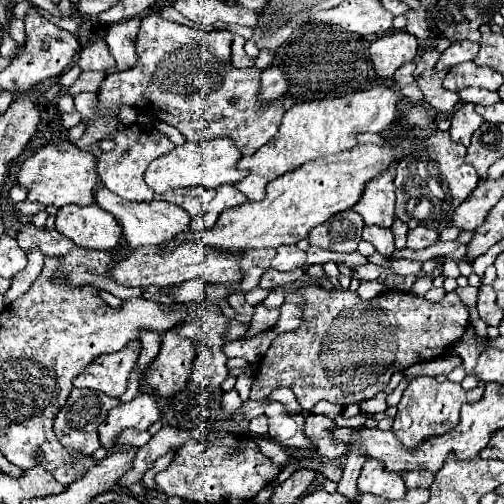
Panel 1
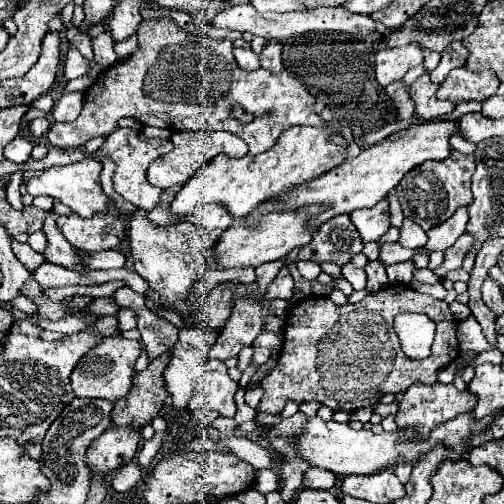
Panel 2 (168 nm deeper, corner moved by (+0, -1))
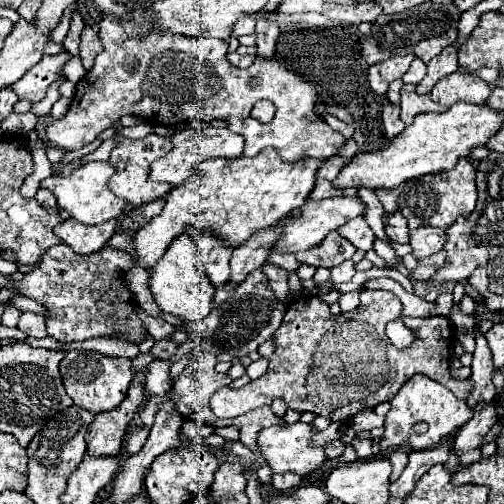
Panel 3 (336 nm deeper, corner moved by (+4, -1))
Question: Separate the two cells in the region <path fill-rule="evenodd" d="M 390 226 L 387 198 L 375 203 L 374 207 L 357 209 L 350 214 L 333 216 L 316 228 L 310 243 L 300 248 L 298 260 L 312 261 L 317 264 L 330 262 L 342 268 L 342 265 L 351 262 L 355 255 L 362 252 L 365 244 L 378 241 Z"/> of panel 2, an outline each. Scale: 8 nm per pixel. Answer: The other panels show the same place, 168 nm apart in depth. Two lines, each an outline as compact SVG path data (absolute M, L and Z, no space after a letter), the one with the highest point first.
M387 198L374 207L354 210L349 217L365 244L378 241L391 226Z
M349 214L336 215L316 228L311 242L300 248L298 260L330 262L342 268L362 252L364 245Z

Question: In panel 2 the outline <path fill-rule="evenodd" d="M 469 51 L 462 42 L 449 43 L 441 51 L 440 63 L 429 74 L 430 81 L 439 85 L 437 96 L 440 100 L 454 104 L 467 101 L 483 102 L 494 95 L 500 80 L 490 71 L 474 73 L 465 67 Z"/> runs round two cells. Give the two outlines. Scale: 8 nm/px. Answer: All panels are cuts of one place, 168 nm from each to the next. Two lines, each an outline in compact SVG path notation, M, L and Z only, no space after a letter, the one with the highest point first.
M462 42L449 43L445 50L441 51L440 63L429 74L430 81L439 85L446 79L448 73L457 67L465 66L469 51Z
M465 66L457 67L448 73L439 84L437 96L440 100L454 104L467 101L483 102L498 90L500 80L490 71L474 73Z

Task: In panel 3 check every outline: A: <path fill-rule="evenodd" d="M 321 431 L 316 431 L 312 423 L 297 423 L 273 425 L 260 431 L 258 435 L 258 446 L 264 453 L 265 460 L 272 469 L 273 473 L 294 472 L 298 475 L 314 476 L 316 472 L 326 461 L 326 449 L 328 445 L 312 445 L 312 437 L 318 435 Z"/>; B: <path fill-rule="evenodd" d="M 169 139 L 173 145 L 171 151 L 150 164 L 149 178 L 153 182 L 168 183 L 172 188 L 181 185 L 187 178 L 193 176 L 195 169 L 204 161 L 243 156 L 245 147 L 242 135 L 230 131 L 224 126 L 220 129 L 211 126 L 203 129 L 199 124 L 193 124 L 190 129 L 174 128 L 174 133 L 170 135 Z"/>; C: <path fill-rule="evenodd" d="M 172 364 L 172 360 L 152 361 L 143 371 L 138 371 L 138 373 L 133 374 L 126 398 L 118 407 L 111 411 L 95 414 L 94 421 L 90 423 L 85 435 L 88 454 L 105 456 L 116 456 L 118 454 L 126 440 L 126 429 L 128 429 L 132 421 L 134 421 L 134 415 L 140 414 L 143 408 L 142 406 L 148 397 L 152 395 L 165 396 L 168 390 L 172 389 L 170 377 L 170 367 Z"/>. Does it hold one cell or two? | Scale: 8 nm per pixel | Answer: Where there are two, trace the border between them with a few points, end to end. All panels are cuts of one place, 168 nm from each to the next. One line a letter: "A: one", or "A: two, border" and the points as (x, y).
A: one
B: one
C: two, border (147, 368), (144, 386), (148, 396)

